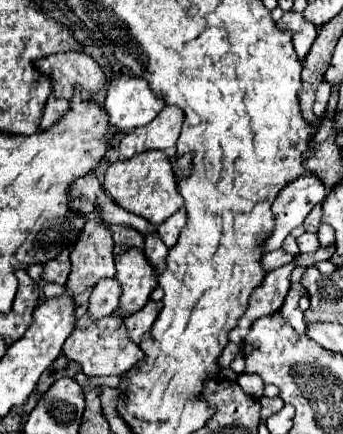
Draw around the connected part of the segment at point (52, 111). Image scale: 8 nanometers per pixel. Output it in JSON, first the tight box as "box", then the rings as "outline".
{"box":[40,95,70,129],"outline":[[[50,95],[46,107],[44,107],[44,117],[40,121],[40,129],[50,129],[62,115],[66,115],[70,111],[70,101],[66,99],[56,99],[54,95]]]}

